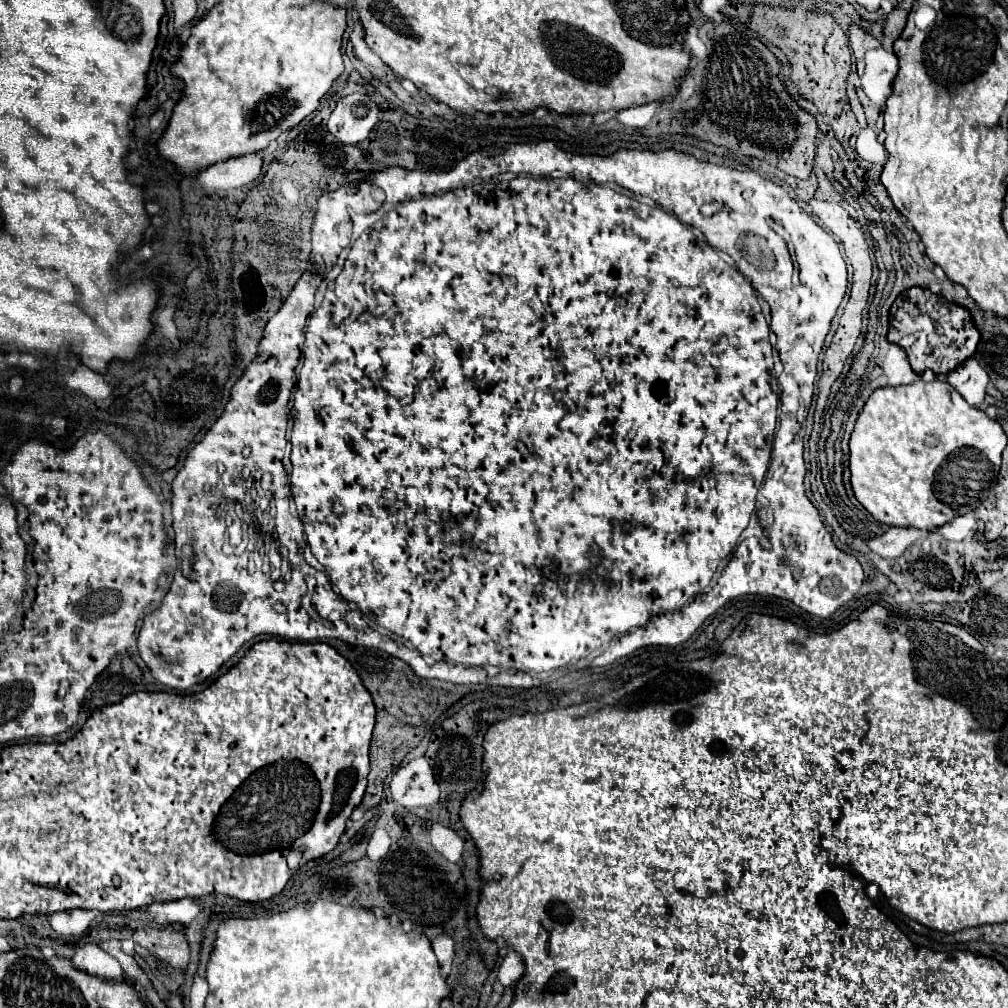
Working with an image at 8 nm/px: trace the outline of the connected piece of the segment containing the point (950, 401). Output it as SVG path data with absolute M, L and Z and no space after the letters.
M916 381L910 385L900 385L900 387L884 387L884 389L876 389L872 397L868 397L862 413L858 415L856 421L856 429L852 433L850 439L850 471L852 471L852 489L856 499L866 507L866 511L880 523L884 525L900 525L900 527L916 527L922 531L932 531L942 527L944 523L952 521L958 515L964 515L968 511L974 511L986 497L988 493L994 489L994 485L998 483L998 471L1000 471L1000 457L1002 451L1006 447L1006 433L1000 427L998 421L990 419L984 411L970 407L964 397L954 391L946 381L932 381L932 383L924 383L924 381Z

